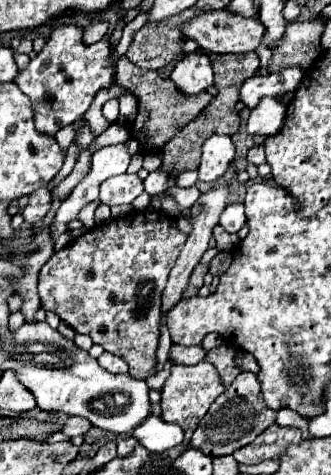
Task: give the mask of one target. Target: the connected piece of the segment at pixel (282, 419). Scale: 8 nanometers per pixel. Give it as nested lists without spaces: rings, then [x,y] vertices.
[[[282,408],[277,411],[276,423],[282,427],[292,426],[299,428],[302,431],[302,438],[304,440],[311,438],[306,419],[296,414],[295,411],[289,408]]]

